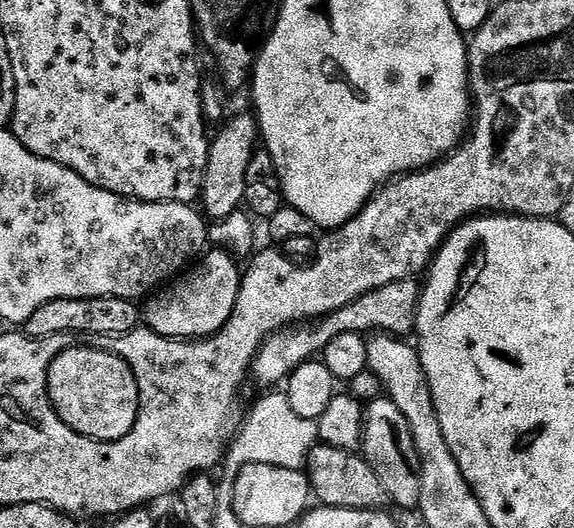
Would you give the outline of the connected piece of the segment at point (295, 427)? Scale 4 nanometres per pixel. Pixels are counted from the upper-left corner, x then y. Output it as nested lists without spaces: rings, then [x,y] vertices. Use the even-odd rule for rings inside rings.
[[[269,392],[248,411],[240,432],[237,433],[226,455],[226,465],[232,468],[249,464],[273,464],[281,468],[300,469],[308,448],[318,443],[318,423],[297,416],[286,393]],[[279,393],[279,394],[275,394]],[[304,449],[304,450],[303,450]],[[303,450],[303,451],[302,451]]]

